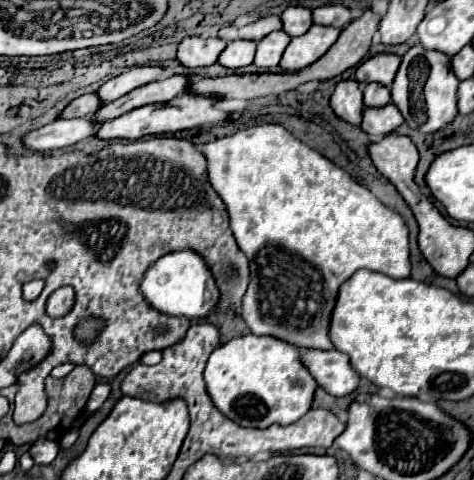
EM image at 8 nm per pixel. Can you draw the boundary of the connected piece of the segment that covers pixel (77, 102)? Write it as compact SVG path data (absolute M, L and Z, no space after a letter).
M85 93L77 99L73 99L65 111L59 115L63 119L71 119L71 117L83 117L83 115L95 115L97 109L101 107L101 99L97 99L97 93Z

